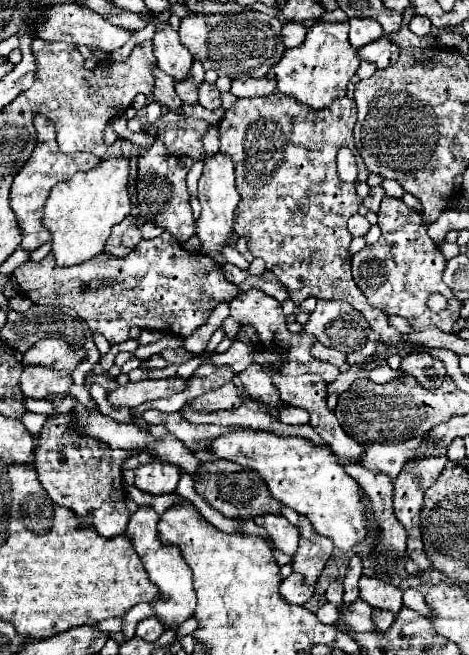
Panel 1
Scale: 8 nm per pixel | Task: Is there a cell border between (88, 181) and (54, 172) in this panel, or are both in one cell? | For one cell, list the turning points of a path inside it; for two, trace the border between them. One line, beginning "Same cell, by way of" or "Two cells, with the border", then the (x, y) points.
Two cells, with the border (51, 241), (50, 232), (42, 224), (43, 205), (45, 205), (51, 189), (56, 184), (69, 180), (78, 172), (95, 168), (100, 164), (101, 159)

